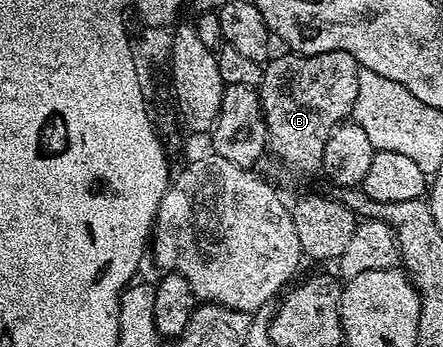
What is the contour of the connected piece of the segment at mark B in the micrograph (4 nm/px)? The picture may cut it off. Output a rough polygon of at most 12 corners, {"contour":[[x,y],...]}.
{"contour":[[346,51],[284,52],[258,87],[267,149],[322,167],[362,67]]}

